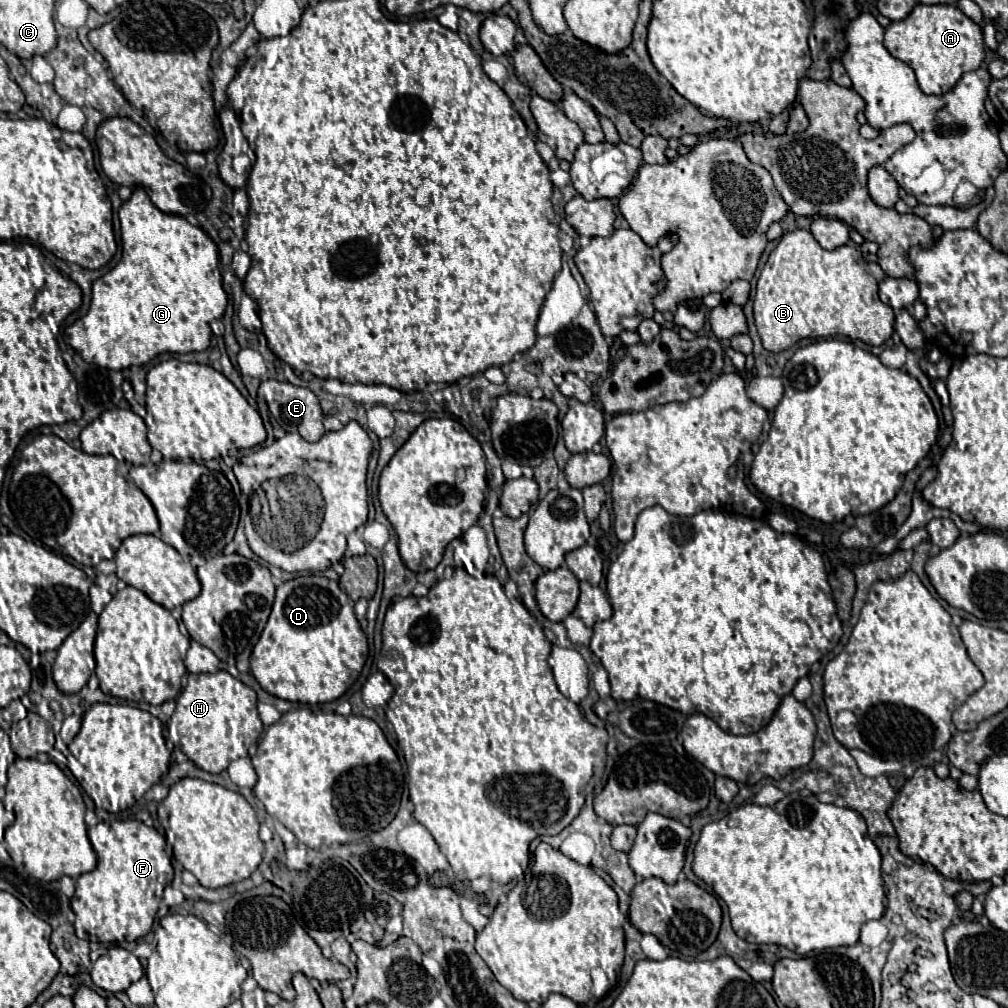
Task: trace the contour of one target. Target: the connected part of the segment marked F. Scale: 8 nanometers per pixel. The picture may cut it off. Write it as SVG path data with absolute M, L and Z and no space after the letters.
M116 819L89 827L89 839L99 861L93 871L81 875L77 881L71 899L75 933L81 937L83 929L89 939L101 943L135 943L151 931L163 889L173 879L165 837L141 821Z

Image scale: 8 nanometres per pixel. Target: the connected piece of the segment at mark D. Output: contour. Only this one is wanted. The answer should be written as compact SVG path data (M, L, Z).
M301 575L277 587L269 621L251 653L251 673L271 695L299 703L327 703L339 699L359 677L369 647L353 613L353 601L339 583Z

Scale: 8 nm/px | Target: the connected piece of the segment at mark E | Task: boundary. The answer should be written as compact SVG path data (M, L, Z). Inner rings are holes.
M267 379L259 385L259 393L265 397L271 415L285 431L297 431L311 443L323 437L323 411L313 391L281 383L277 379Z

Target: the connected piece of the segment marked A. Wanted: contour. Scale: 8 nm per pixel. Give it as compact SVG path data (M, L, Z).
M915 5L903 21L891 23L885 29L885 47L915 71L917 83L927 95L947 93L963 73L979 69L985 59L981 27L955 5Z

